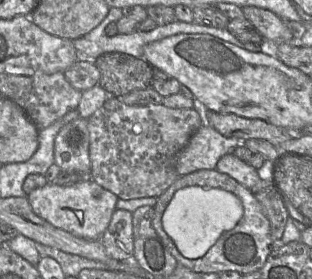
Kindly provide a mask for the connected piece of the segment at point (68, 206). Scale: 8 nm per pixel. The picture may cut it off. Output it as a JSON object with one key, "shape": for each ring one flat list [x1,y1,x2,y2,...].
{"shape":[[82,179,68,186,47,183,26,196,34,213,75,237,86,240,100,240,107,229,119,199,112,192,98,185,93,179]]}

